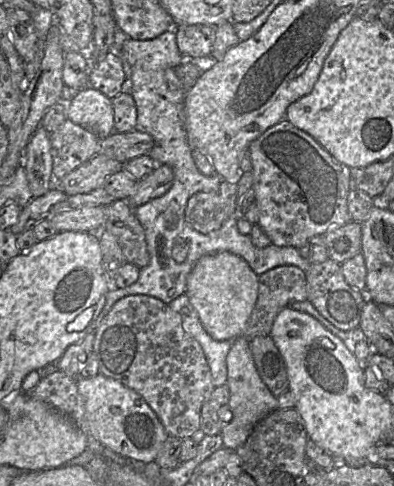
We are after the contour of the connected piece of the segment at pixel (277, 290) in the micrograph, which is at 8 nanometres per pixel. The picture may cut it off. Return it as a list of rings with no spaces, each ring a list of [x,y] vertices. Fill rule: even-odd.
[[[280,266],[259,276],[258,299],[245,325],[243,335],[248,340],[270,336],[277,315],[292,304],[308,301],[306,273],[297,266]]]

